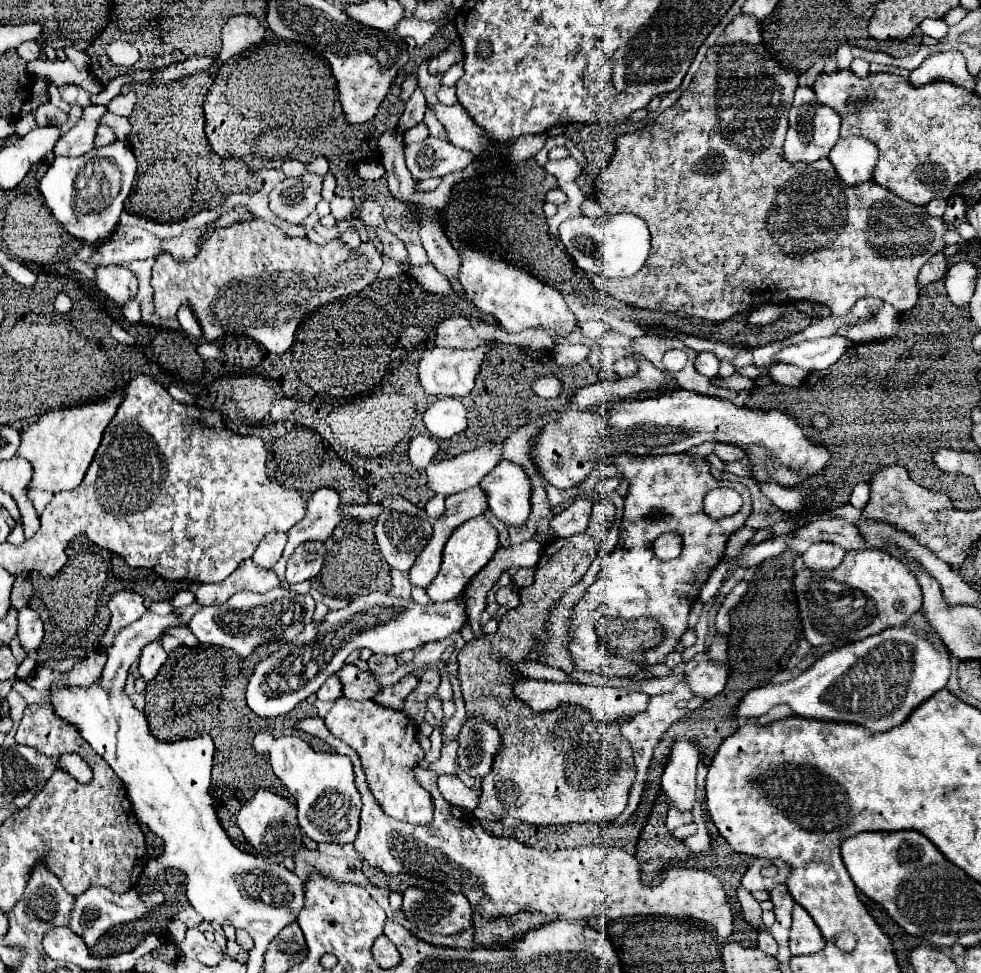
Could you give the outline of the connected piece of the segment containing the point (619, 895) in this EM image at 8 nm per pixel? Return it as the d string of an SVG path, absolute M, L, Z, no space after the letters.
M305 718L295 728L323 738L337 754L345 754L353 760L357 790L363 798L361 830L353 846L363 860L385 874L417 874L433 882L443 882L449 892L465 894L473 906L473 912L477 912L481 918L503 918L523 910L535 910L543 914L557 914L559 920L571 918L571 922L585 920L589 916L605 916L613 918L615 924L637 926L651 924L653 916L669 916L655 918L655 922L663 920L665 924L679 924L679 918L695 918L713 926L715 934L723 932L721 920L723 914L731 914L731 906L723 884L715 874L707 874L707 870L699 868L675 866L655 886L641 882L639 862L633 854L643 828L635 816L623 826L611 822L611 834L601 836L599 846L567 846L567 850L555 852L537 850L515 838L487 834L471 812L451 806L439 794L435 782L437 776L433 770L415 766L413 774L417 782L427 788L435 802L437 820L433 820L433 826L411 826L407 822L391 820L381 810L367 786L367 778L363 776L359 754L327 732L323 718Z

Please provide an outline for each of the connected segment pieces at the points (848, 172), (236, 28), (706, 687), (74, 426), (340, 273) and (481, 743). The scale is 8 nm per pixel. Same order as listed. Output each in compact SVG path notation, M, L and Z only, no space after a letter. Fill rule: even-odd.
M849 136L841 138L833 146L829 160L847 186L859 186L873 178L877 156L879 150L871 140L863 136Z
M239 14L229 18L229 22L223 28L223 48L217 54L219 62L225 62L231 56L241 54L249 46L257 44L263 38L263 32L265 32L265 26L255 16Z
M699 654L685 664L683 682L685 686L699 698L711 700L725 688L727 680L727 664L719 666L709 660L707 654Z
M117 392L109 400L93 402L85 406L75 408L61 408L53 410L45 416L41 416L35 424L31 424L21 434L21 446L15 456L21 456L29 460L31 464L31 490L47 490L47 492L63 492L63 490L75 490L93 460L93 454L101 442L101 436L111 422L111 418L117 412L117 406L121 404L123 396Z
M253 218L251 222L239 222L239 226L231 226L231 230L207 234L207 238L203 238L203 246L199 246L199 254L191 262L175 262L171 254L161 254L155 260L151 274L153 308L161 318L177 318L177 310L187 304L195 314L205 340L215 342L229 332L247 334L247 338L251 338L251 342L255 342L255 346L259 346L263 352L277 356L283 354L283 350L291 350L295 326L301 326L303 318L307 318L311 310L319 310L319 306L327 306L323 302L335 302L335 298L357 298L359 290L377 278L381 264L381 252L373 240L361 242L359 248L349 248L341 238L319 246L309 238L291 238L277 226ZM255 272L273 272L273 294L261 294L261 284L243 284L245 290L235 290L235 284L241 284L241 278L255 278Z
M473 714L465 716L457 744L461 770L473 778L485 778L491 772L495 754L503 748L503 736L481 714Z

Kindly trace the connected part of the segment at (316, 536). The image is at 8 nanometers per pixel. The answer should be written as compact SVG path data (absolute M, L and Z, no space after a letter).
M321 488L321 490L315 490L309 504L307 504L307 512L305 512L305 518L301 522L297 522L289 532L289 540L287 540L287 546L285 546L285 552L283 552L283 558L289 558L293 552L295 552L295 546L307 542L307 540L321 540L325 542L333 528L339 524L339 512L337 512L337 506L339 506L341 498L335 490L329 490L329 488Z

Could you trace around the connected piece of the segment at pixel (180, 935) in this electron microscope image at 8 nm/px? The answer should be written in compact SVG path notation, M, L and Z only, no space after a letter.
M173 918L173 920L169 922L167 930L169 930L171 940L173 940L175 944L181 944L181 942L183 942L183 938L185 938L185 932L187 932L187 924L185 924L185 922L181 922L181 920L175 920L175 918Z

